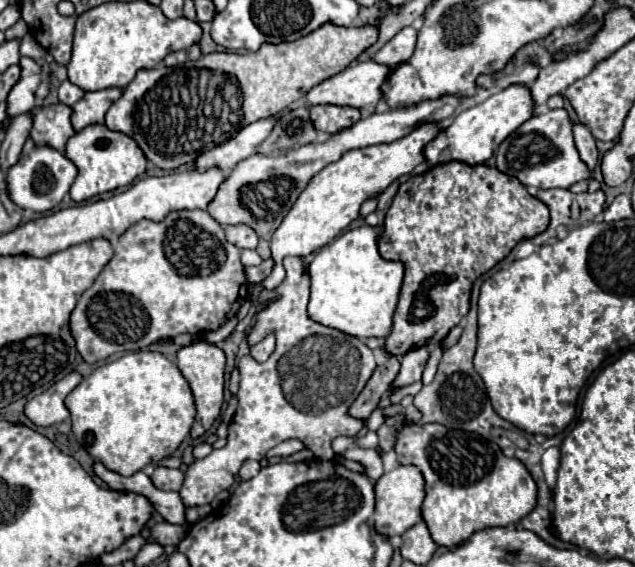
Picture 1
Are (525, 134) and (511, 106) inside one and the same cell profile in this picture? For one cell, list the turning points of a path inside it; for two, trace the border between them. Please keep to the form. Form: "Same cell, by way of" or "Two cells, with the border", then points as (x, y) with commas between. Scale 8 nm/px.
Two cells, with the border (495, 155), (502, 141), (505, 141), (506, 137), (514, 133), (520, 125), (535, 117), (537, 112)

